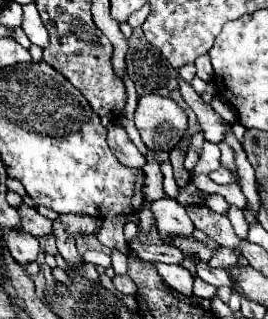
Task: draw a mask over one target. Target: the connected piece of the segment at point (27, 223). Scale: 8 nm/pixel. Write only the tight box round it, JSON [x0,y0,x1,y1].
[18,205,52,237]

